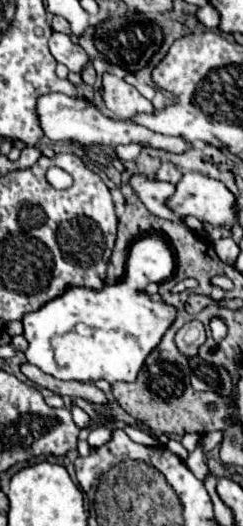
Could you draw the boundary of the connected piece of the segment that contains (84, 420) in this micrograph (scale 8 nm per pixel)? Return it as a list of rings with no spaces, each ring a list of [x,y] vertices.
[[[72,404],[71,412],[73,420],[79,428],[86,428],[93,424],[93,420],[91,419],[91,417],[75,404]]]

